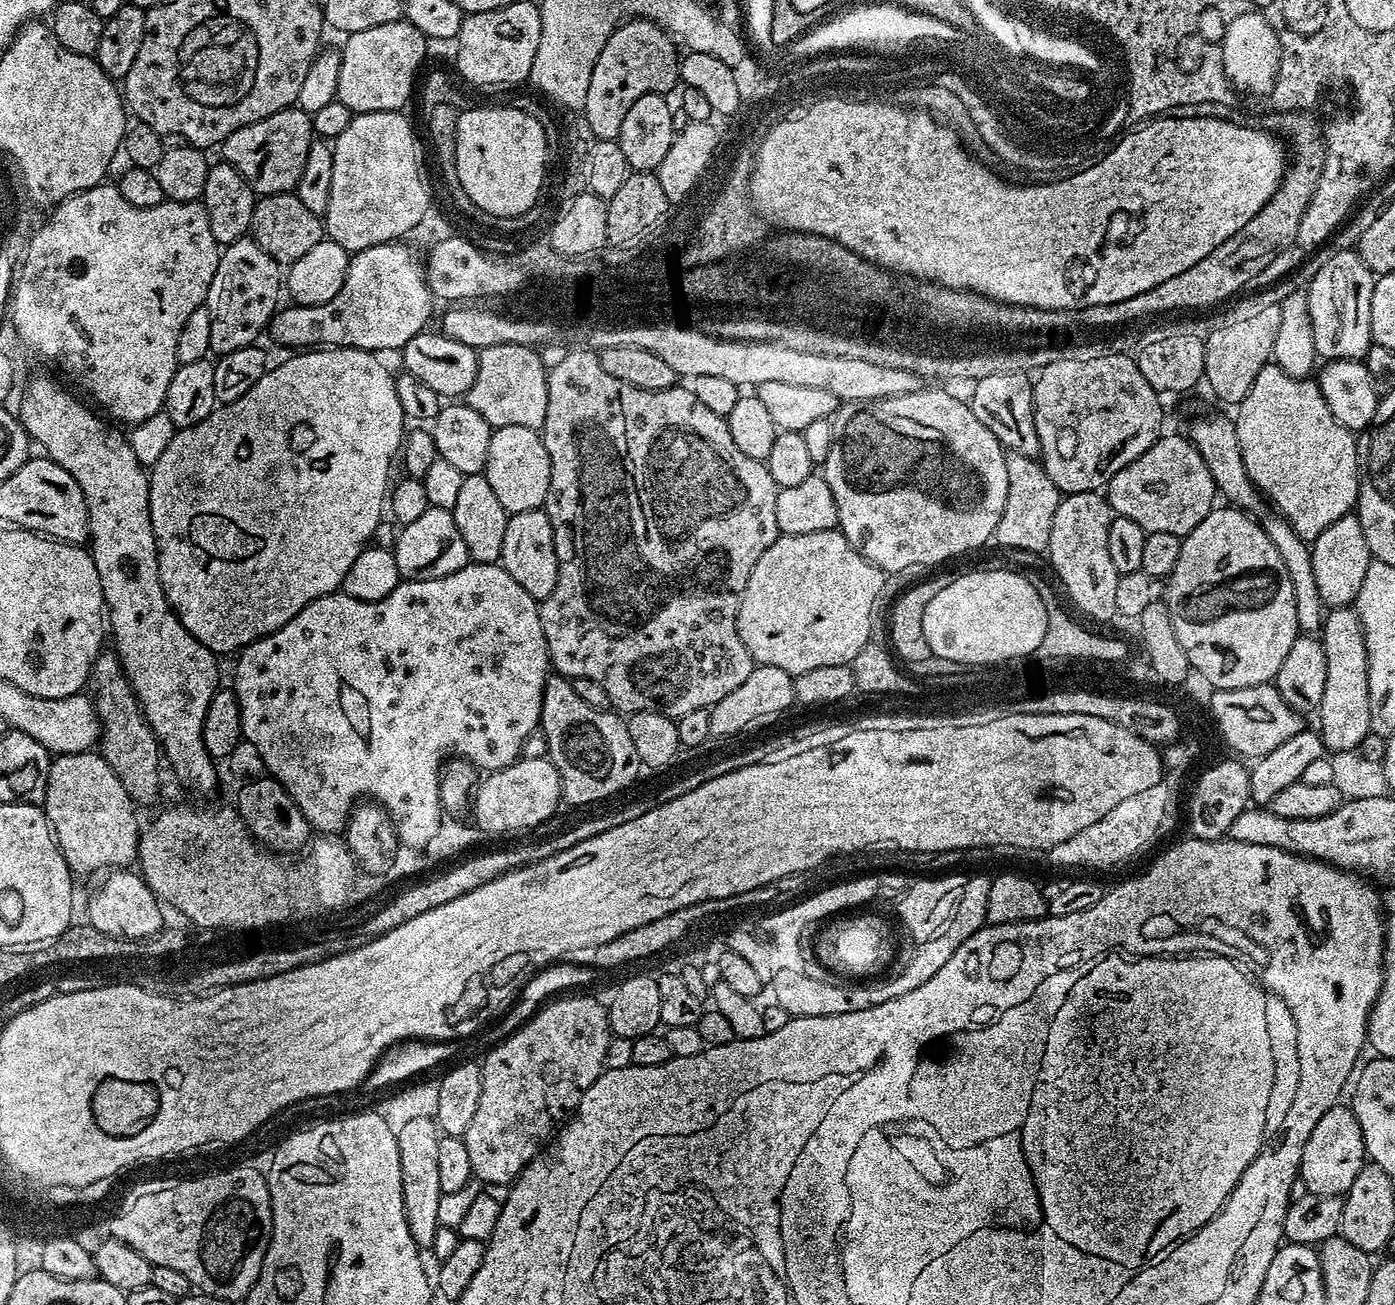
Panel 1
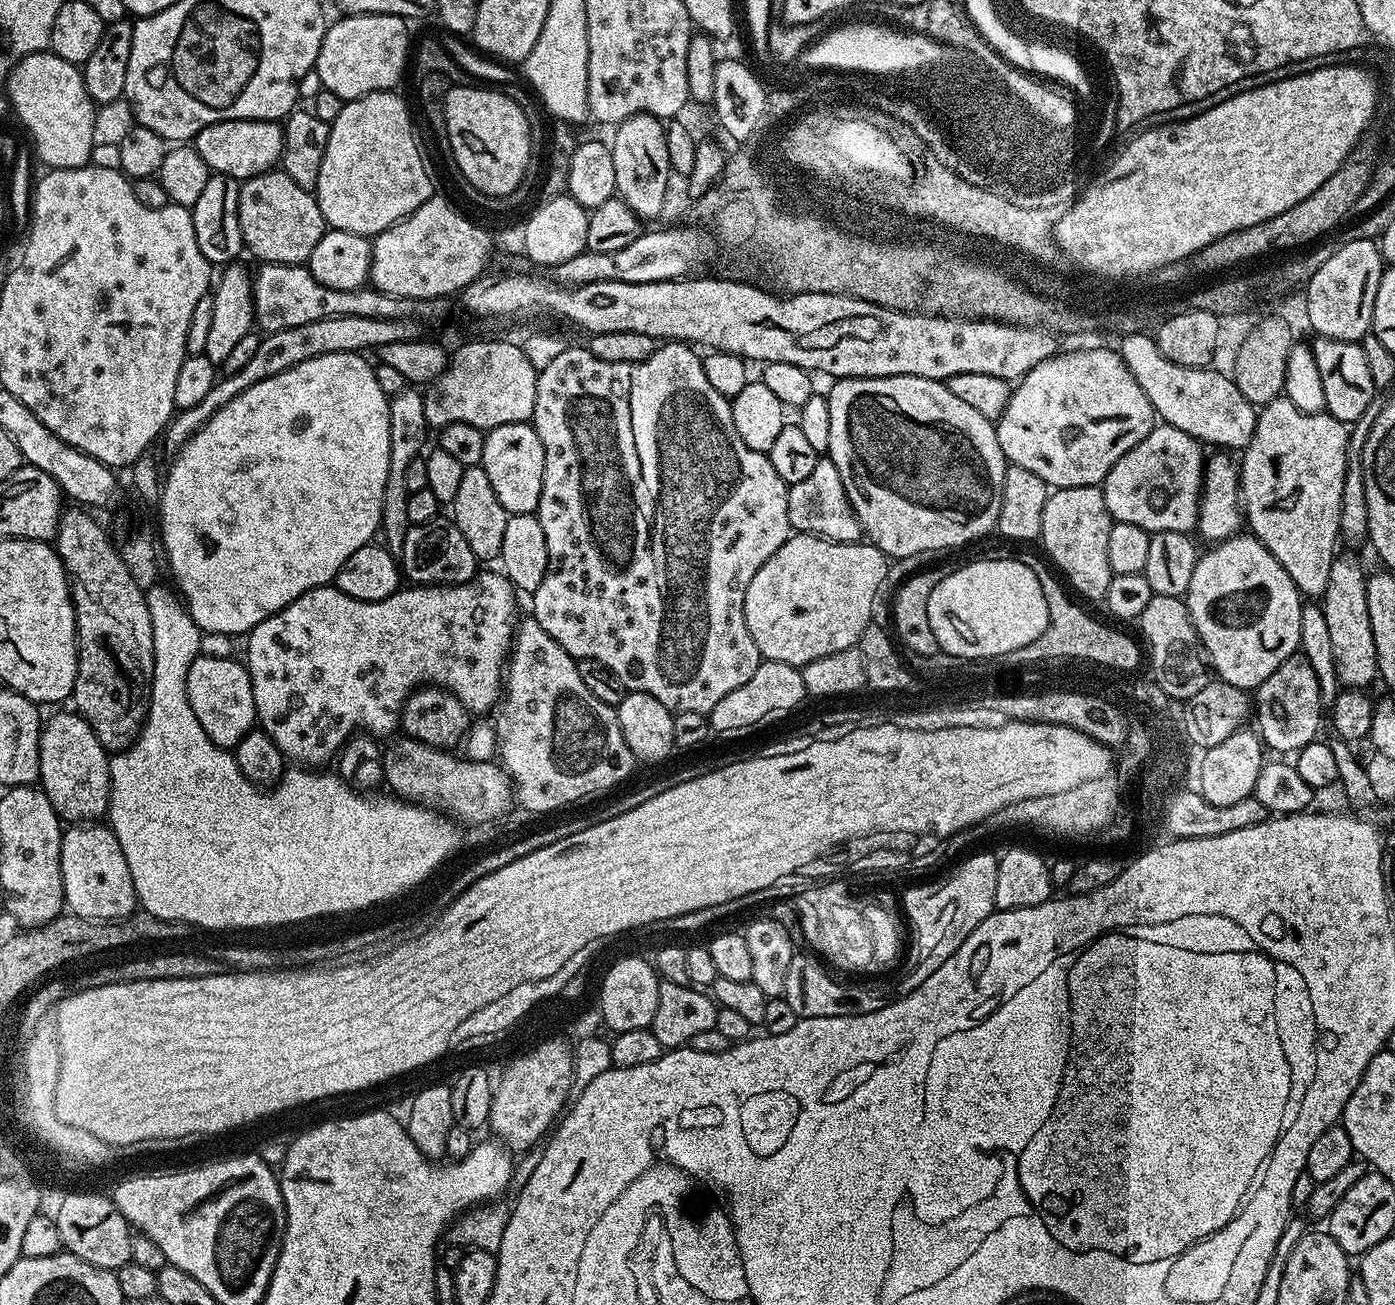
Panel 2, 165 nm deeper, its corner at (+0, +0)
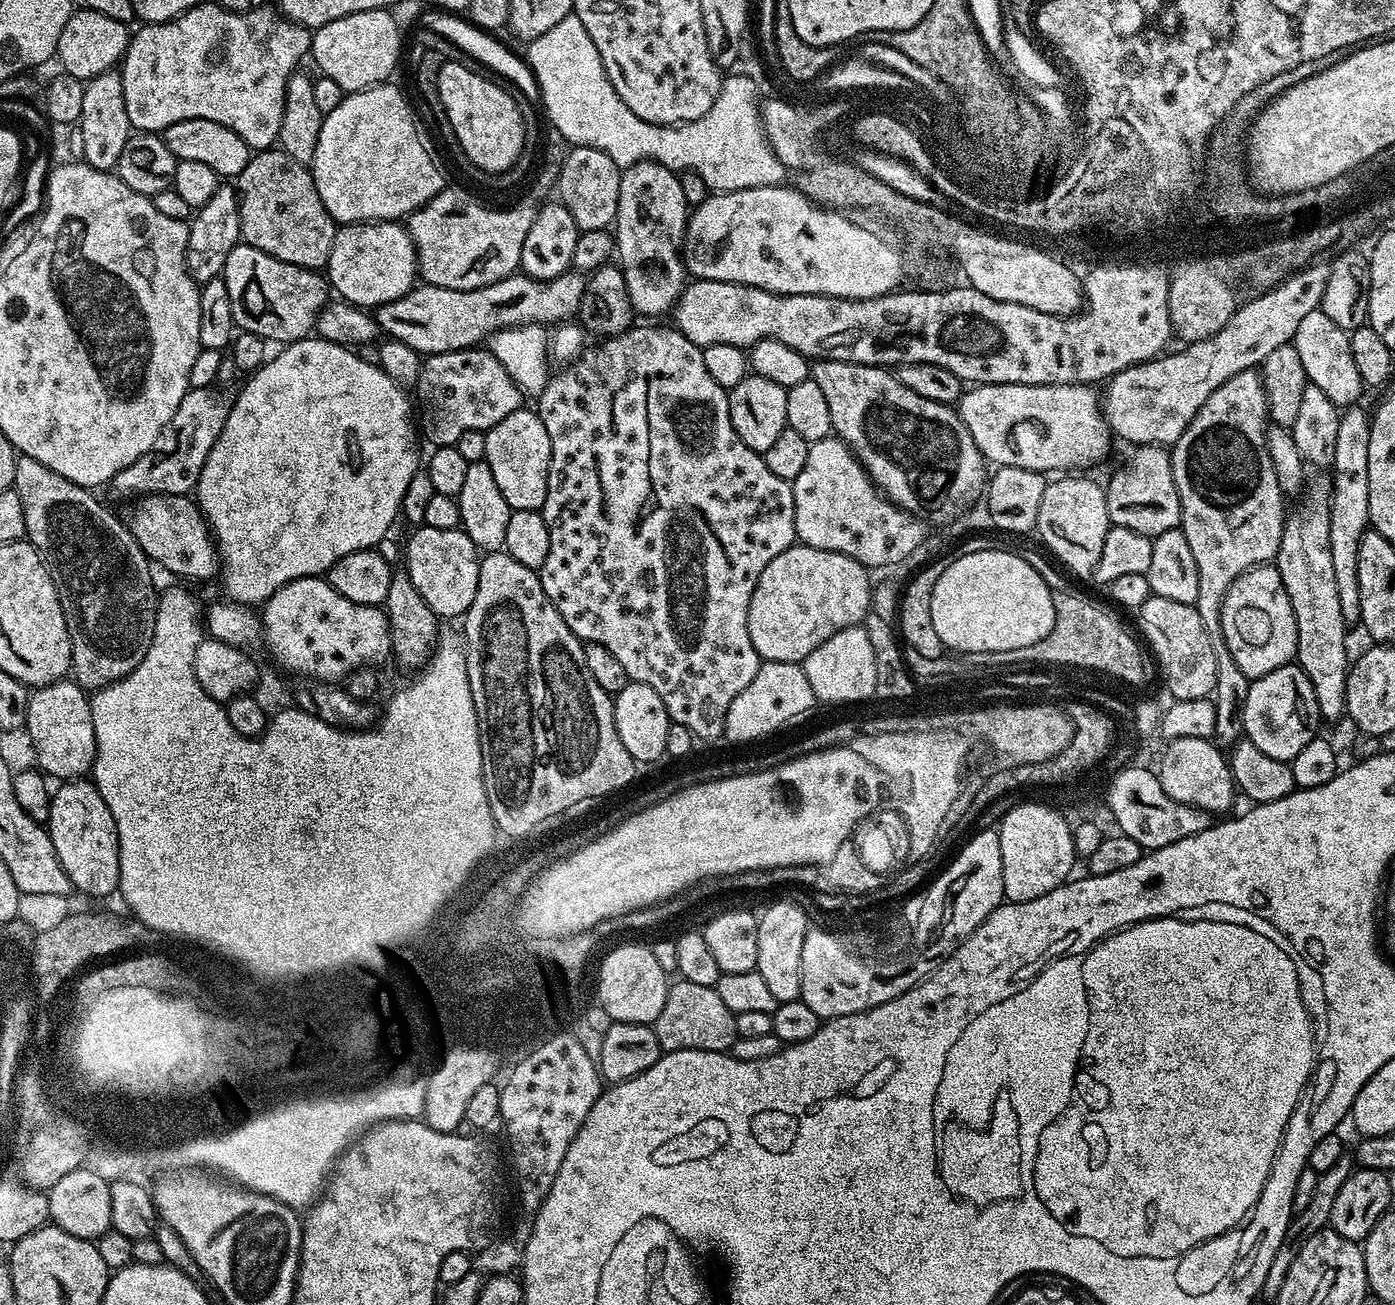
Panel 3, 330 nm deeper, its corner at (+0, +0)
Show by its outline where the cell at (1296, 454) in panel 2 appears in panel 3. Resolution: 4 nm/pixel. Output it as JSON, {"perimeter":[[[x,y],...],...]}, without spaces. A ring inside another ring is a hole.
{"perimeter":[[[1327,499],[1312,500],[1300,508],[1296,517],[1291,517],[1282,530],[1282,542],[1278,546],[1278,554],[1274,566],[1282,578],[1282,586],[1290,598],[1290,606],[1294,610],[1296,623],[1295,663],[1310,678],[1314,686],[1314,698],[1318,702],[1321,721],[1344,720],[1346,716],[1346,678],[1350,667],[1348,656],[1349,625],[1342,618],[1342,605],[1338,603],[1338,581],[1334,578],[1334,561],[1330,558],[1330,514]]]}

